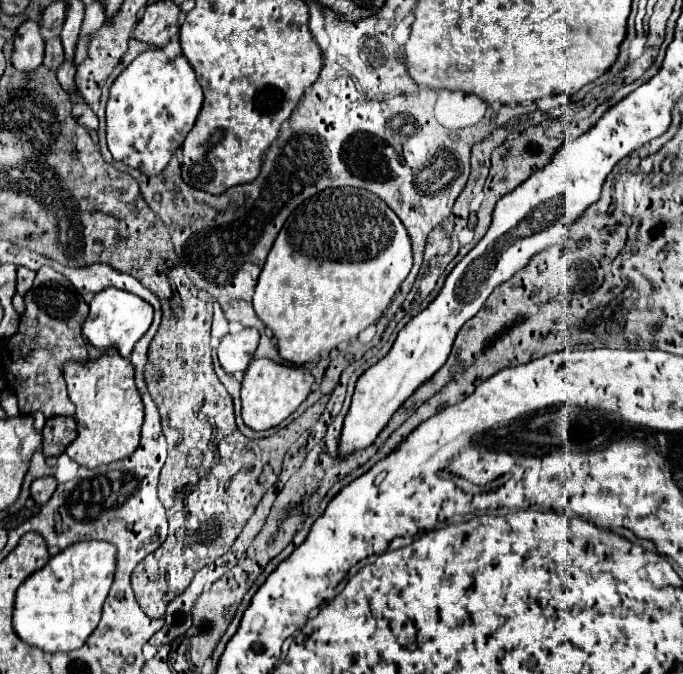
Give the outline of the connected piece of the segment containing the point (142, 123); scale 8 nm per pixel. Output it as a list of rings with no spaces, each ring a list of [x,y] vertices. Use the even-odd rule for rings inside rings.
[[[147,50],[137,56],[113,82],[107,100],[107,148],[115,160],[141,170],[145,176],[157,176],[169,164],[177,148],[181,148],[187,132],[193,128],[201,110],[203,90],[185,56],[167,58],[163,50]]]

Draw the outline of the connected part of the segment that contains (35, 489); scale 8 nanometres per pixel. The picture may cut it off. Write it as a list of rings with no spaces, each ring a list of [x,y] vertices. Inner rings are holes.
[[[49,476],[49,478],[37,478],[31,484],[31,498],[37,504],[45,504],[53,496],[55,488],[57,488],[57,480],[53,476]]]

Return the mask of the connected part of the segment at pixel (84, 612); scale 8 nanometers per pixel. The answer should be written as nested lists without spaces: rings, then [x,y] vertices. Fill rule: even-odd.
[[[77,542],[25,580],[15,596],[13,628],[17,636],[43,652],[71,652],[85,644],[101,620],[101,606],[115,572],[115,548],[109,542]]]

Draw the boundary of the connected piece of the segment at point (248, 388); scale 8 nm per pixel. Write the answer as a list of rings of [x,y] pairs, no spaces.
[[[261,358],[253,360],[245,372],[241,400],[243,400],[243,420],[251,430],[269,430],[279,426],[287,416],[291,416],[301,402],[311,394],[313,376],[299,366],[285,366],[273,360]]]

